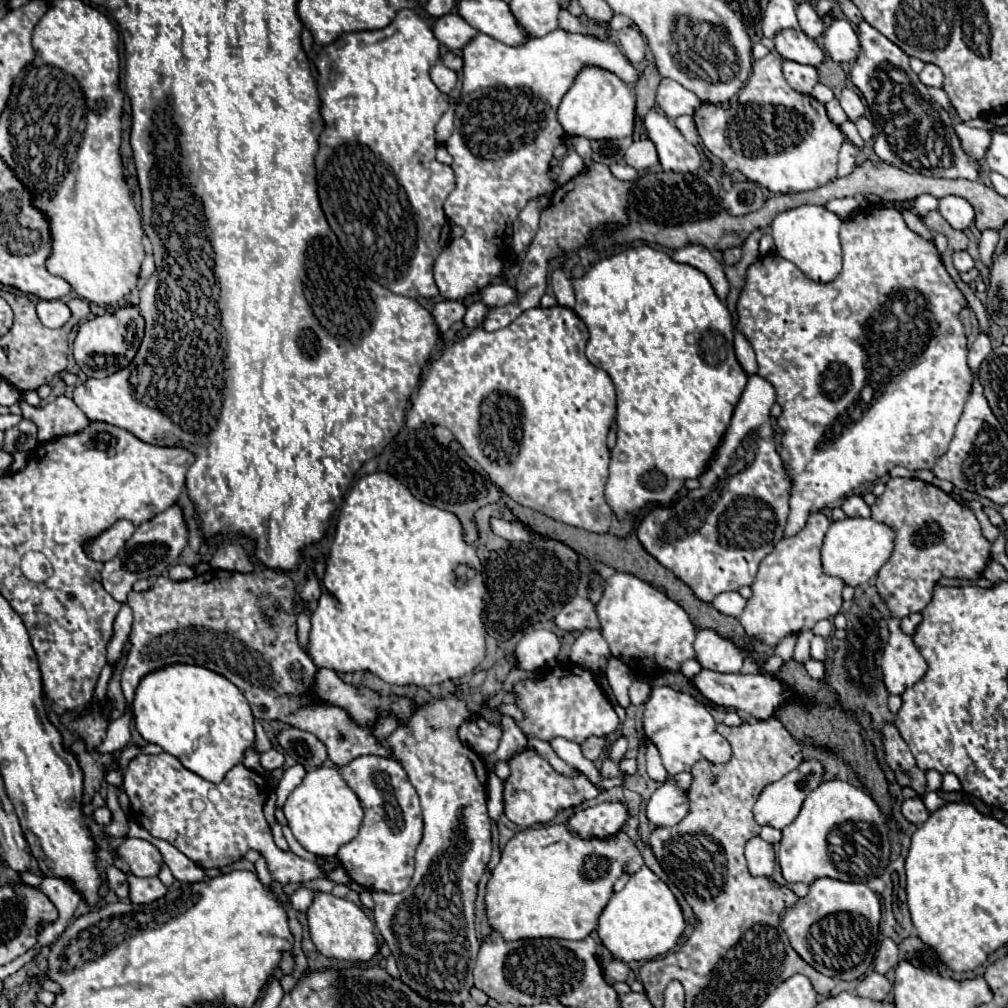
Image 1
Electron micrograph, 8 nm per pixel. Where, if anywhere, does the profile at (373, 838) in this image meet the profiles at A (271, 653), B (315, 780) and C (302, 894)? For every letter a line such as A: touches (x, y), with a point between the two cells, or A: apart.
A: touches (364, 755)
B: touches (360, 807)
C: apart

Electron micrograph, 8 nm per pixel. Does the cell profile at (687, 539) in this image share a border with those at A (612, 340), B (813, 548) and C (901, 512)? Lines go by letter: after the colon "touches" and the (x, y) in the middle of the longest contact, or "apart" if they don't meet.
A: touches (725, 429)
B: touches (762, 560)
C: apart

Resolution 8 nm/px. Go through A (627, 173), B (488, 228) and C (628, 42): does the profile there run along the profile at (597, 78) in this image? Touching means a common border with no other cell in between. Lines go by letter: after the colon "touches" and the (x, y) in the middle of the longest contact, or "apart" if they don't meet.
A: apart
B: touches (572, 84)
C: apart

